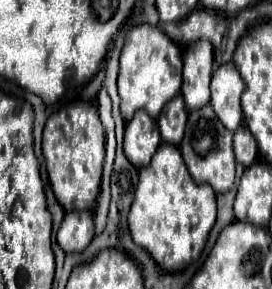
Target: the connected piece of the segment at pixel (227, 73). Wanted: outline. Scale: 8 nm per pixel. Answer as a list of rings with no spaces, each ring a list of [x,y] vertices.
[[[233,63],[215,69],[211,79],[211,107],[229,131],[235,131],[243,121],[241,113],[243,91],[245,83]]]

